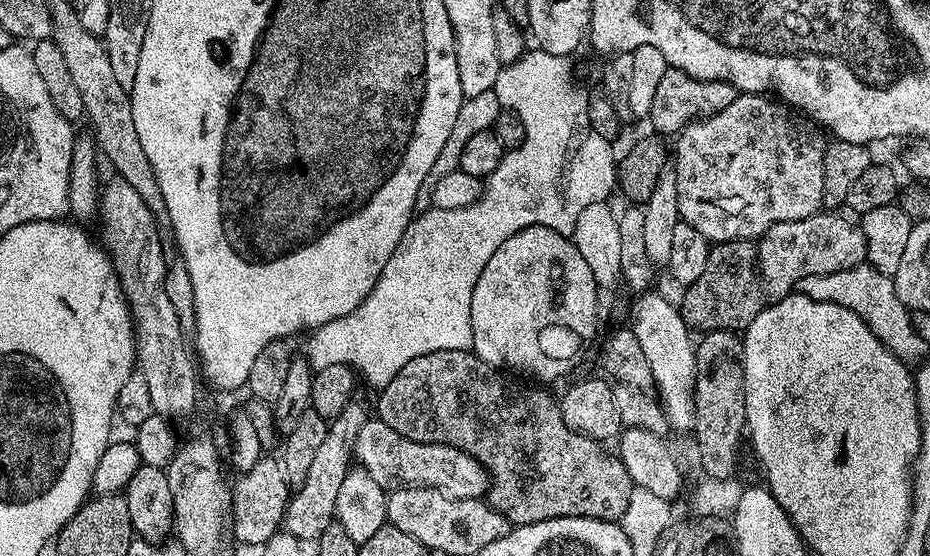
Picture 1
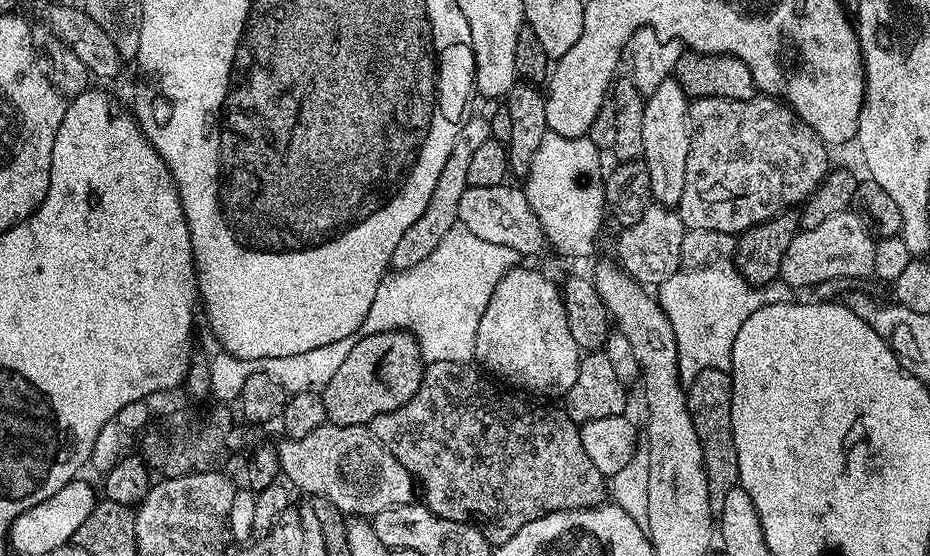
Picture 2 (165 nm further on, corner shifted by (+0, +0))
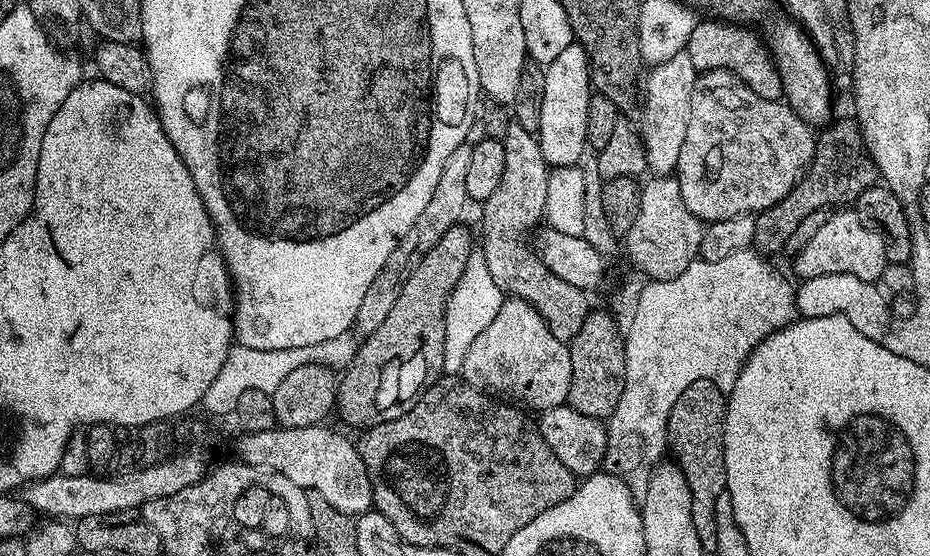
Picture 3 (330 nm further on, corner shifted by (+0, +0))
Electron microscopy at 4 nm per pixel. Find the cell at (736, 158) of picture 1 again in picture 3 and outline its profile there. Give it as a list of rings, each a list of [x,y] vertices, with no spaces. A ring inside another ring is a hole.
[[[726,70],[701,72],[690,90],[686,136],[678,154],[674,178],[680,184],[682,202],[701,222],[734,218],[747,212],[759,214],[786,196],[799,182],[816,149],[813,129],[786,102],[758,98],[734,74]]]

